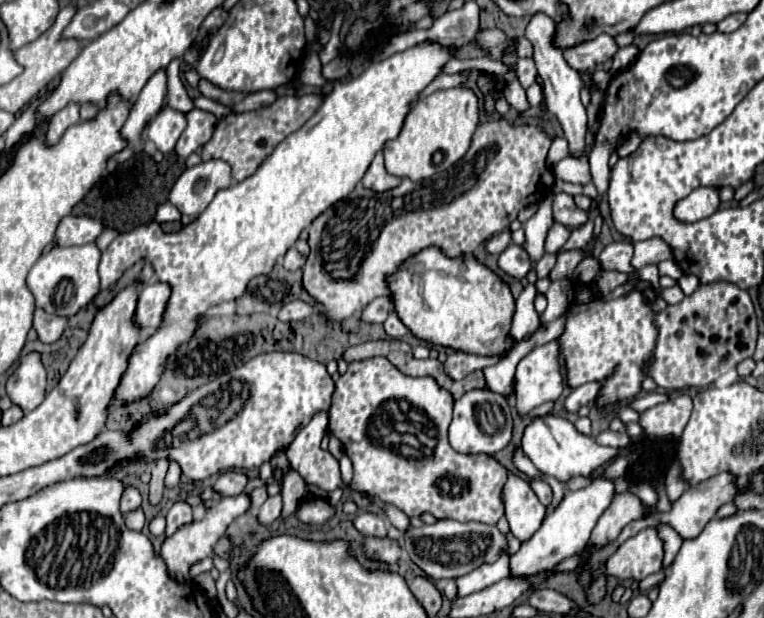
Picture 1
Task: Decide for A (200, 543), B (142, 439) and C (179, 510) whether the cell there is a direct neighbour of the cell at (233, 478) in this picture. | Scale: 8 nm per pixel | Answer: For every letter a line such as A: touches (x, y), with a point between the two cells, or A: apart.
A: touches (233, 495)
B: touches (230, 470)
C: apart

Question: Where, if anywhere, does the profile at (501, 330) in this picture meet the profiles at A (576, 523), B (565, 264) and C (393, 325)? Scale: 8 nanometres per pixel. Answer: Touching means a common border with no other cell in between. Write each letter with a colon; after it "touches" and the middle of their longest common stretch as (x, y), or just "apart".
A: apart
B: apart
C: touches (400, 319)

